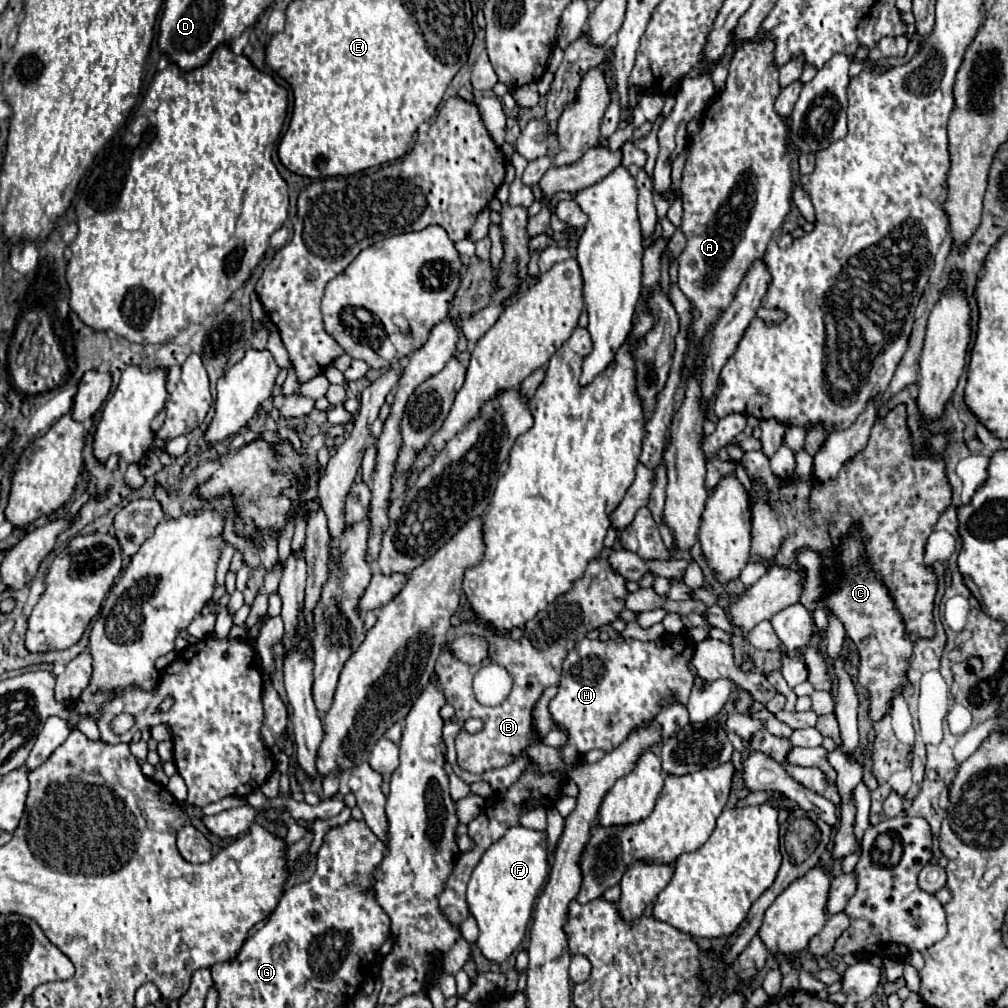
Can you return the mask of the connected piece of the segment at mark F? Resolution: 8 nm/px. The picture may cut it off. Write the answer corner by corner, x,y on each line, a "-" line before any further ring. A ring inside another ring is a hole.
523,825
509,827
505,835
483,853
467,885
467,903
479,925
477,947
489,961
505,961
523,941
535,901
547,881
547,873
549,851
545,831
527,829

